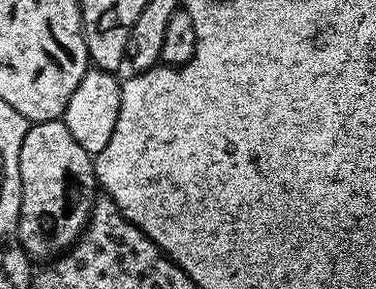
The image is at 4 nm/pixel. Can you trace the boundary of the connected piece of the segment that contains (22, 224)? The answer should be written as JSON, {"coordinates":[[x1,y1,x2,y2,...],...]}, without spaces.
{"coordinates":[[64,121,31,123,20,149,20,215,16,229,16,238,29,259,47,263,65,254,84,231,97,197,98,183,93,155,88,154,86,148,74,140,74,136,70,136,70,128,66,128]]}

